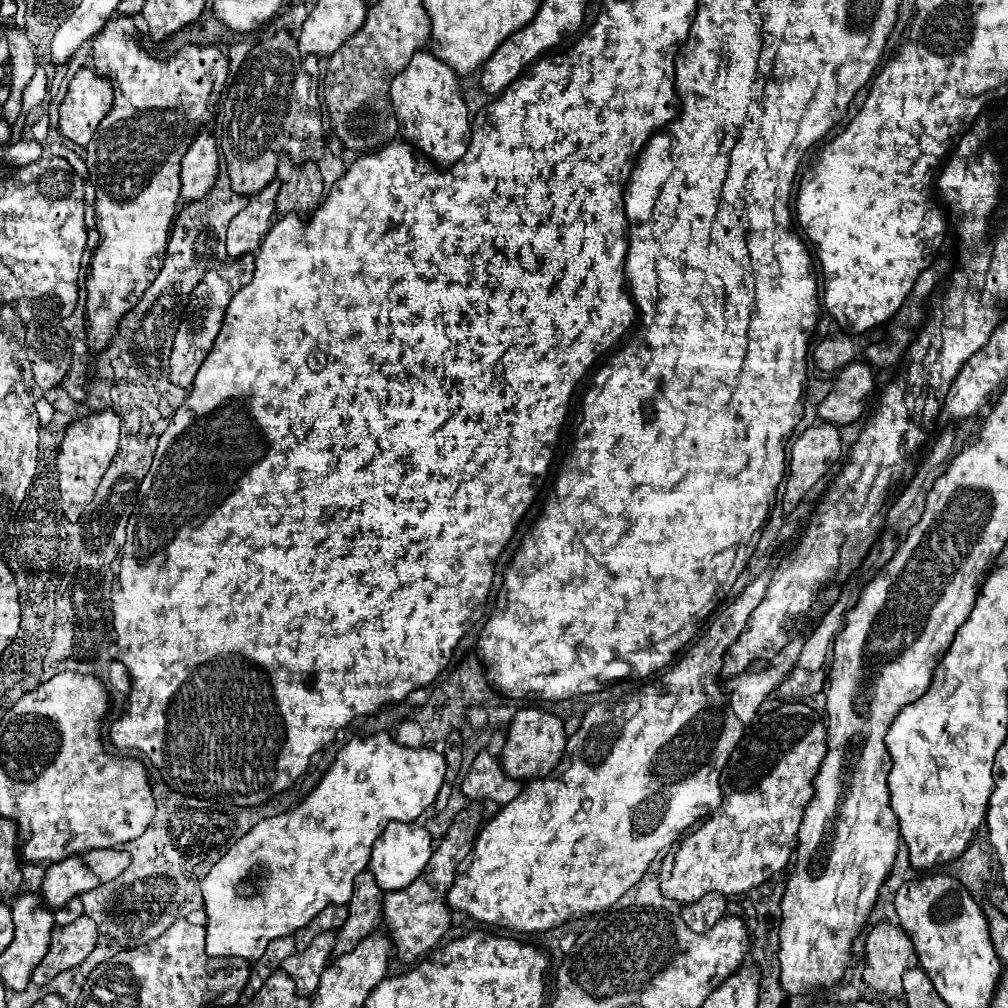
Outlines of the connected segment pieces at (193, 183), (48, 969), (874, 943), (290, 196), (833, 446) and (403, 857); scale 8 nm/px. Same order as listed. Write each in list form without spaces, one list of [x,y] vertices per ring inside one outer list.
[[[204,126],[190,144],[186,156],[182,158],[182,192],[180,202],[200,200],[214,186],[218,176],[218,150],[216,138]]]
[[[82,914],[68,926],[56,924],[52,928],[50,950],[32,972],[32,982],[38,986],[48,984],[62,970],[82,964],[84,958],[94,950],[96,940],[96,922],[92,922],[92,918],[88,918],[86,914]]]
[[[882,920],[866,938],[866,964],[868,966],[864,968],[864,982],[870,988],[874,988],[878,994],[886,994],[888,998],[904,998],[902,974],[918,966],[918,956],[914,954],[914,946],[906,932],[900,926]]]
[[[280,154],[278,178],[282,180],[282,188],[276,196],[276,212],[294,210],[300,218],[308,220],[322,196],[322,174],[316,162],[294,164],[290,154]]]
[[[824,422],[820,426],[810,426],[804,430],[804,434],[796,440],[794,448],[792,448],[792,462],[790,462],[790,480],[786,486],[786,494],[784,494],[784,512],[790,514],[796,504],[800,502],[800,498],[804,496],[804,492],[816,484],[818,478],[822,478],[828,468],[838,460],[840,456],[840,434],[838,428],[832,422]]]
[[[390,822],[382,836],[374,842],[370,870],[376,876],[376,884],[388,890],[406,888],[416,876],[422,874],[428,860],[432,856],[432,836],[424,826],[418,826],[416,822]]]

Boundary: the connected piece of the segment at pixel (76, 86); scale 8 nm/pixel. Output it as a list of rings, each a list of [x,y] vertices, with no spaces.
[[[82,66],[70,86],[68,92],[60,104],[60,132],[64,136],[68,136],[70,140],[74,140],[80,146],[86,146],[96,130],[96,126],[100,124],[100,120],[110,112],[112,108],[112,100],[114,100],[114,92],[110,92],[110,80],[106,76],[98,76],[94,70]]]

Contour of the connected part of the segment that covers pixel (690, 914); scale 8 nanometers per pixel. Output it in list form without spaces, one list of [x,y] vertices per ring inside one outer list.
[[[710,892],[702,896],[698,902],[690,902],[680,908],[682,908],[680,912],[682,918],[688,922],[688,926],[694,932],[708,932],[726,910],[726,896]]]

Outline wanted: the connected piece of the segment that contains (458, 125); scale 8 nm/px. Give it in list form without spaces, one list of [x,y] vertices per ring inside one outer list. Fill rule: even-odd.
[[[416,50],[410,64],[392,80],[390,96],[400,126],[398,132],[404,140],[418,146],[440,168],[448,168],[464,156],[470,144],[468,106],[462,98],[458,76],[448,64],[426,50]]]

